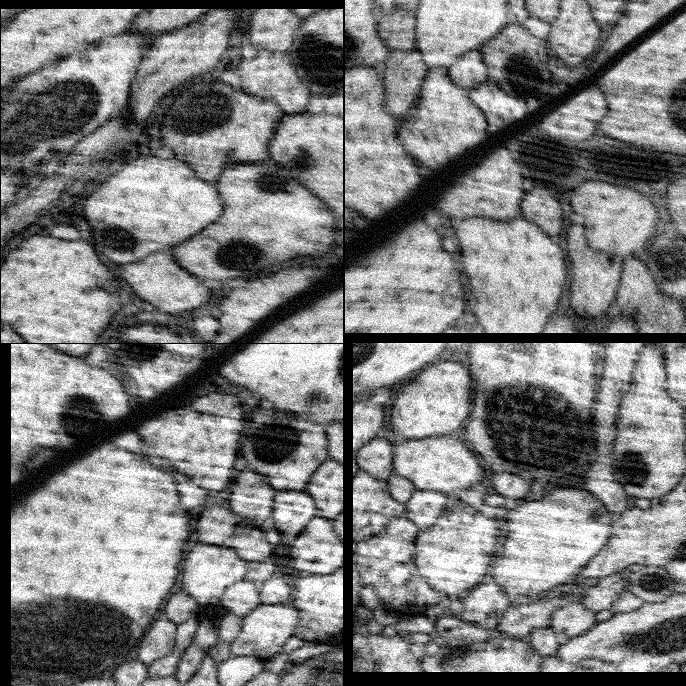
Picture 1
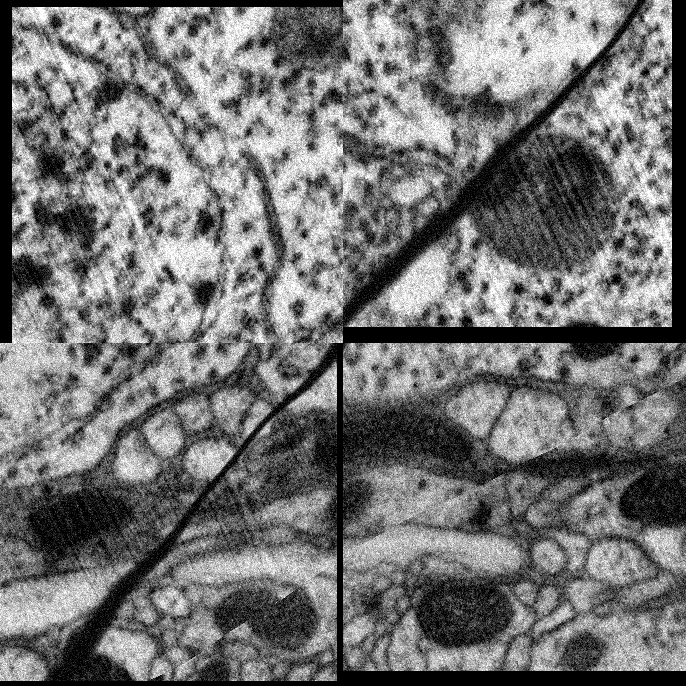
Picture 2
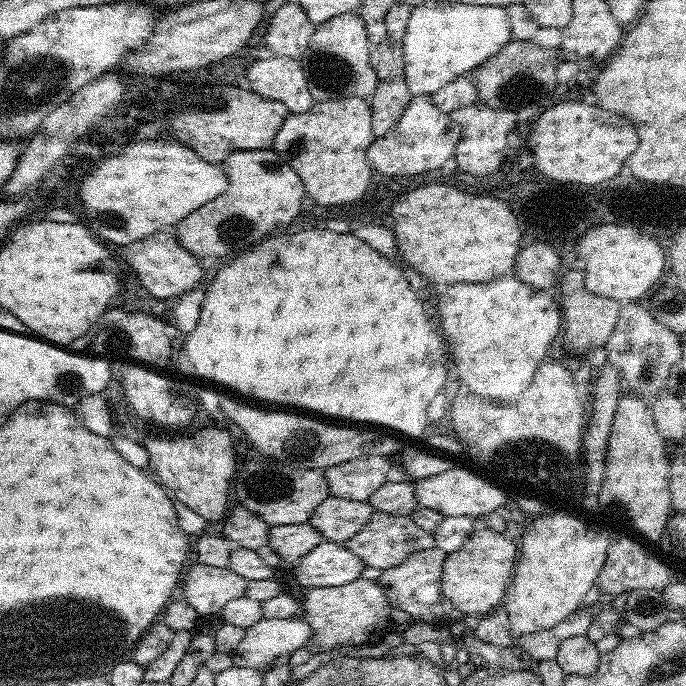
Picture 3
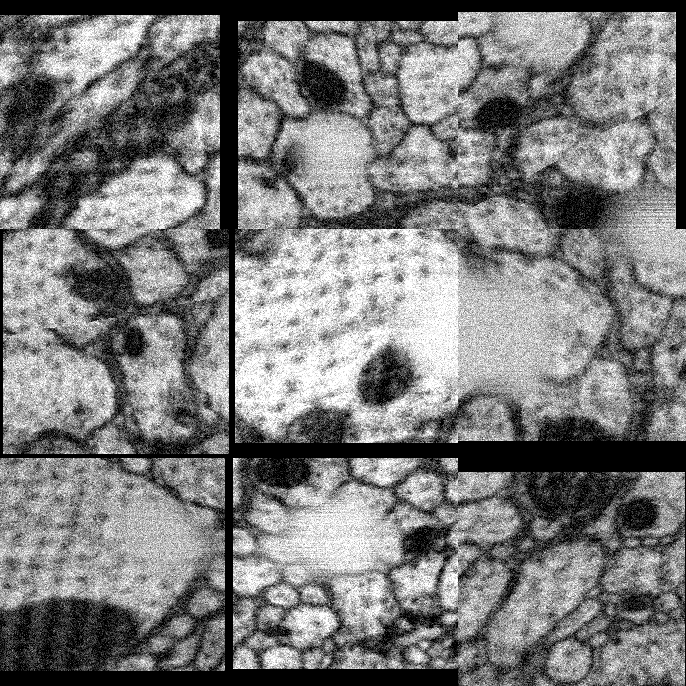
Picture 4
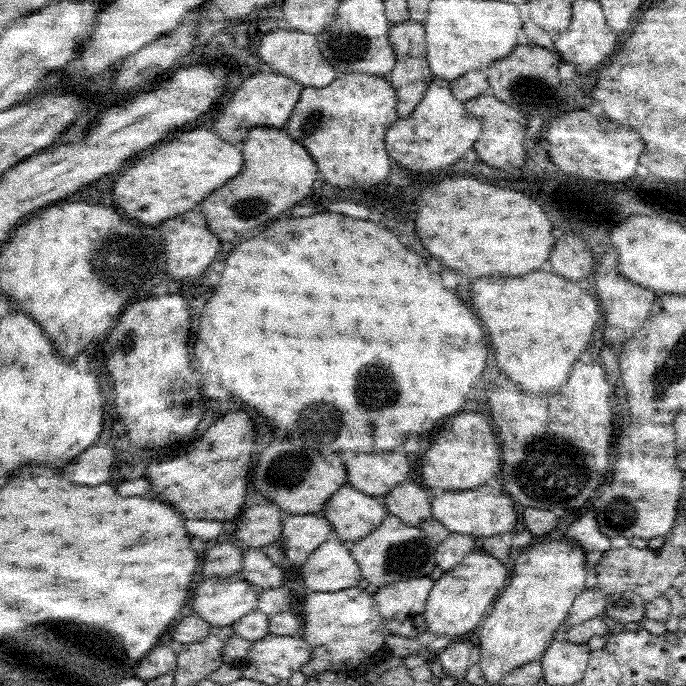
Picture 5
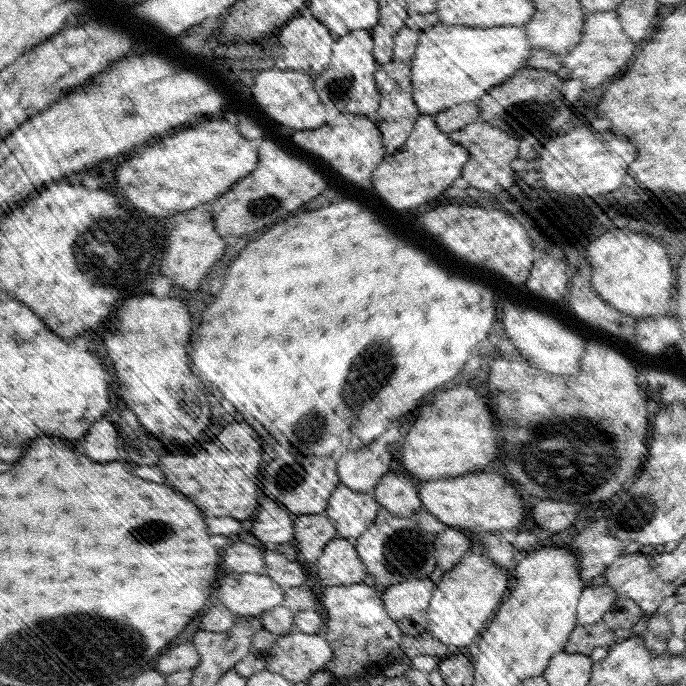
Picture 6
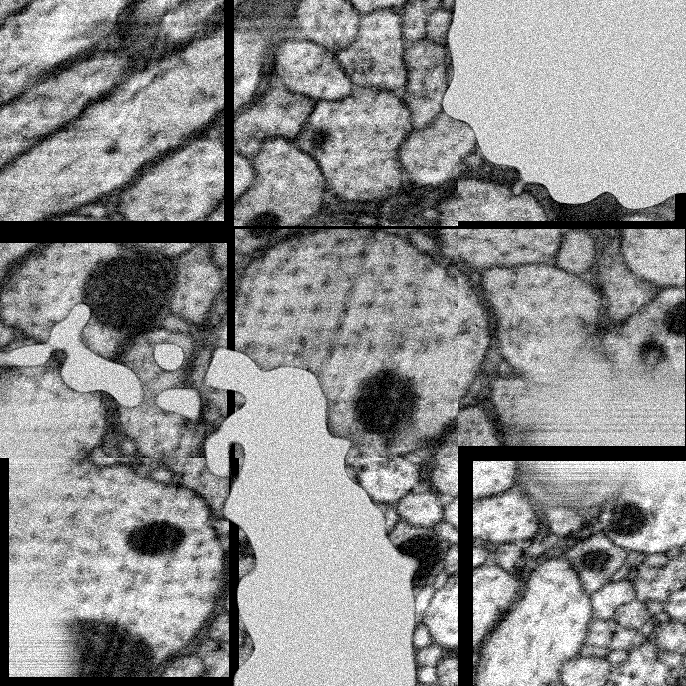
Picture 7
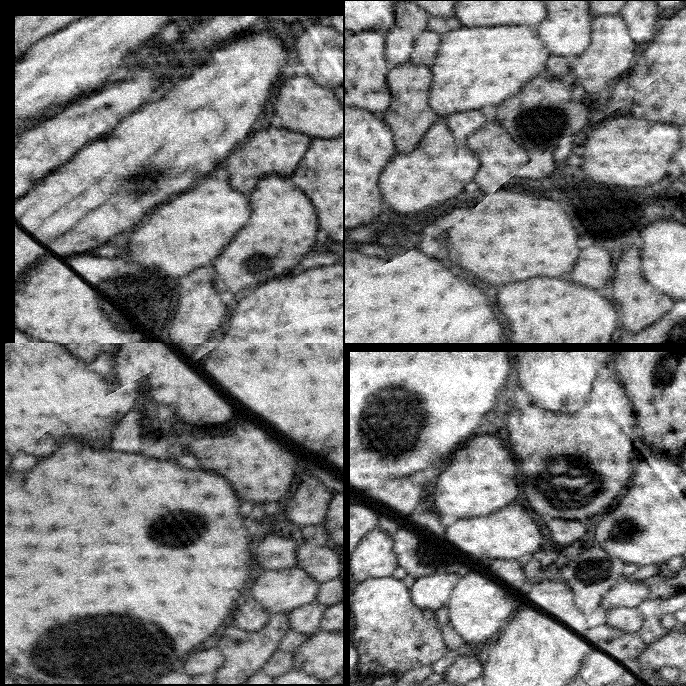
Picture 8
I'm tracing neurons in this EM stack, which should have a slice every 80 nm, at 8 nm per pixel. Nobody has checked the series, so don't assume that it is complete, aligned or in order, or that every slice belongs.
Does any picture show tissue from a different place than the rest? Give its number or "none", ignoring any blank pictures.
2

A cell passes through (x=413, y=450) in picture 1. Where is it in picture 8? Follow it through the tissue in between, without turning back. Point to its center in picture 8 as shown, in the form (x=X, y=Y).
(x=509, y=533)

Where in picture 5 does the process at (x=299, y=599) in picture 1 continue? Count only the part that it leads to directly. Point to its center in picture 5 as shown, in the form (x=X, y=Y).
(x=344, y=629)

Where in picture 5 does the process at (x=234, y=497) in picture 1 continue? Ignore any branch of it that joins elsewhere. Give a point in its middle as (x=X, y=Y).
(x=261, y=525)

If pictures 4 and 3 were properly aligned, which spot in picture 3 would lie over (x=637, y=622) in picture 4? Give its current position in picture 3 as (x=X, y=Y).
(x=648, y=628)

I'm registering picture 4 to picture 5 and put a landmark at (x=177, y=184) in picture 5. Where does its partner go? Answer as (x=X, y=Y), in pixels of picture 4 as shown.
(x=140, y=225)

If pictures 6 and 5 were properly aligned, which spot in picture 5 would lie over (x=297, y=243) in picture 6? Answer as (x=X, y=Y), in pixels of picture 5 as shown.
(x=289, y=251)

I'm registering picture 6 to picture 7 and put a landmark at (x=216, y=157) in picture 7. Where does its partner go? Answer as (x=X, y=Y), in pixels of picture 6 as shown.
(x=238, y=145)

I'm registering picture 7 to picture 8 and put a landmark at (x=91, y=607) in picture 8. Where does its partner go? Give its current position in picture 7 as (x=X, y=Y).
(x=75, y=619)

